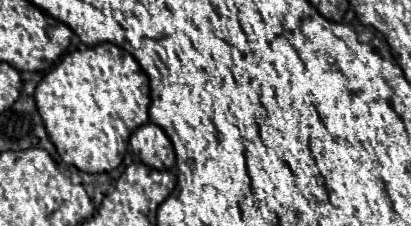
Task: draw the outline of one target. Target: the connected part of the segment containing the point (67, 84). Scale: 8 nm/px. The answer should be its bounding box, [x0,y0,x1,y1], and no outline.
[34,43,150,173]

